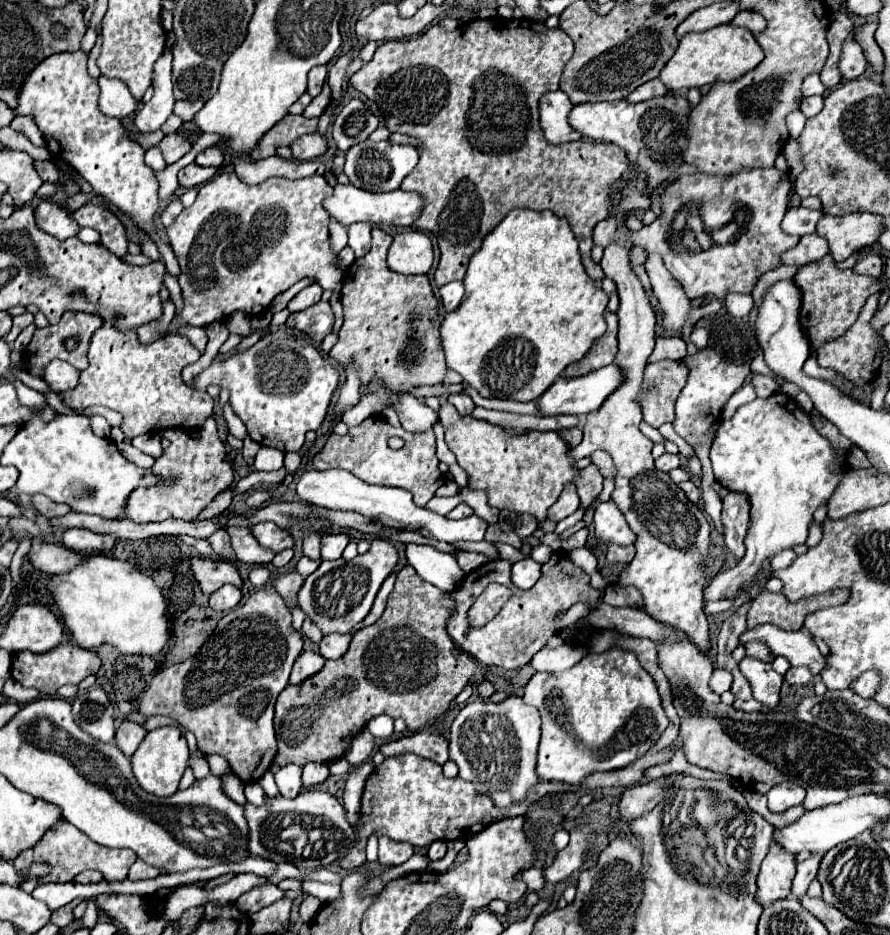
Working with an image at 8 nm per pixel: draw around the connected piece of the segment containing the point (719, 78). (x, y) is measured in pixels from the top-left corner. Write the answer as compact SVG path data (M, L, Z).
M720 24L706 32L690 32L680 40L676 54L668 60L668 64L660 72L660 80L668 90L682 88L700 88L704 84L714 82L732 82L752 68L756 68L764 60L764 52L760 44L754 40L754 34L742 26Z

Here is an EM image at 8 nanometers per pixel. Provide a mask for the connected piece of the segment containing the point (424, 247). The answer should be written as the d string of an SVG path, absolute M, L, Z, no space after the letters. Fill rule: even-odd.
M420 230L394 236L388 250L388 268L398 274L426 274L432 266L432 242Z

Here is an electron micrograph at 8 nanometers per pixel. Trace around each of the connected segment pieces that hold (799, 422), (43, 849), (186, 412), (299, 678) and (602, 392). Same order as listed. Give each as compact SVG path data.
M778 392L770 398L756 398L736 410L730 420L724 420L712 450L716 482L728 490L746 492L752 502L752 520L746 534L746 556L732 570L722 570L704 590L704 600L732 600L736 590L750 584L762 562L774 552L804 544L814 510L830 500L830 494L842 480L834 474L834 450L820 436L806 412L798 410L794 398Z
M62 820L62 822L56 822L44 836L42 840L20 852L18 858L14 860L14 866L20 874L26 874L26 870L34 864L34 862L42 862L42 864L48 864L50 866L50 874L48 876L42 876L42 878L28 878L20 884L20 888L24 892L31 894L34 888L42 882L70 882L74 880L76 874L80 874L82 870L90 868L90 870L100 870L104 874L106 880L124 880L132 862L136 862L136 854L132 850L114 850L114 848L104 848L104 846L98 846L94 842L90 842L78 828L70 826L70 822Z
M102 328L90 340L90 376L84 374L80 384L68 392L72 408L102 404L122 412L128 438L166 428L196 430L212 414L212 398L206 392L190 390L182 382L182 370L200 358L200 352L186 336L164 336L158 342L140 344L134 330Z
M304 650L298 656L298 662L294 662L294 668L292 668L292 674L290 674L290 684L302 684L306 678L314 676L316 672L320 672L324 662L326 660L318 652Z
M612 362L610 366L602 368L602 370L596 370L594 374L586 374L582 378L574 378L574 380L564 380L564 378L558 378L548 390L546 394L542 394L536 404L540 408L540 412L544 416L556 416L556 414L574 414L574 416L580 416L580 414L588 414L588 412L594 412L598 410L604 400L624 382L624 372L622 368Z

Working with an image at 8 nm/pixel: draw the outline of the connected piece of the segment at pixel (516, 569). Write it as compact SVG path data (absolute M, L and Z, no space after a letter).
M526 558L526 560L520 560L516 564L512 564L512 570L510 570L510 578L512 578L512 584L520 590L530 590L534 586L534 582L540 578L540 564L534 562L532 558Z

